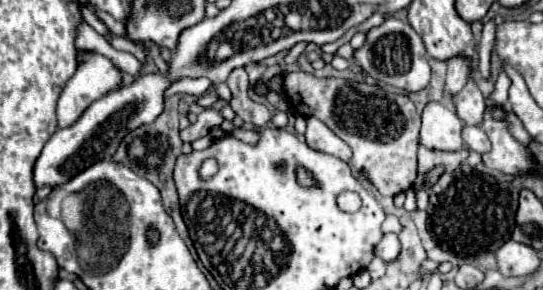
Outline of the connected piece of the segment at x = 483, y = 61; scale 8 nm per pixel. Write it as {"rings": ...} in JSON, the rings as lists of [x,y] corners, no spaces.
{"rings":[[[488,20],[484,24],[484,30],[478,42],[478,70],[486,80],[490,80],[490,54],[494,48],[494,34],[496,34],[496,24],[494,20]]]}

